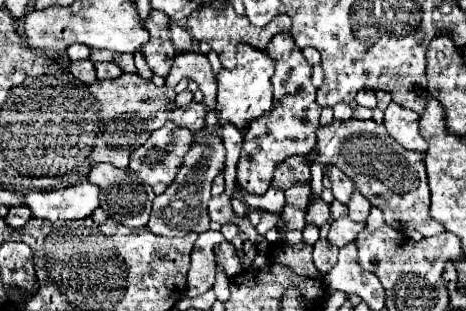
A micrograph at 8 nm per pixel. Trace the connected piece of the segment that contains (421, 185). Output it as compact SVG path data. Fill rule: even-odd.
M335 120L331 126L317 128L317 164L333 164L353 178L355 188L383 212L383 218L395 230L413 228L425 238L445 232L443 224L429 216L429 186L425 174L425 154L401 148L387 134L383 124L373 120Z

